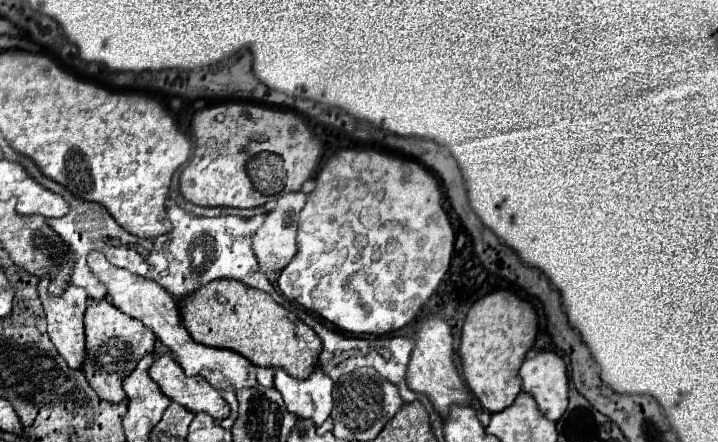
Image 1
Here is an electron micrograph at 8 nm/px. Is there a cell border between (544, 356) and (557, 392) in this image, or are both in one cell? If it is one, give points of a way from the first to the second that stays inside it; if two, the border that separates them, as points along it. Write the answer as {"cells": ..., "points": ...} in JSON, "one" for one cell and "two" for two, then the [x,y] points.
{"cells":"one","points":[[550,364]]}

